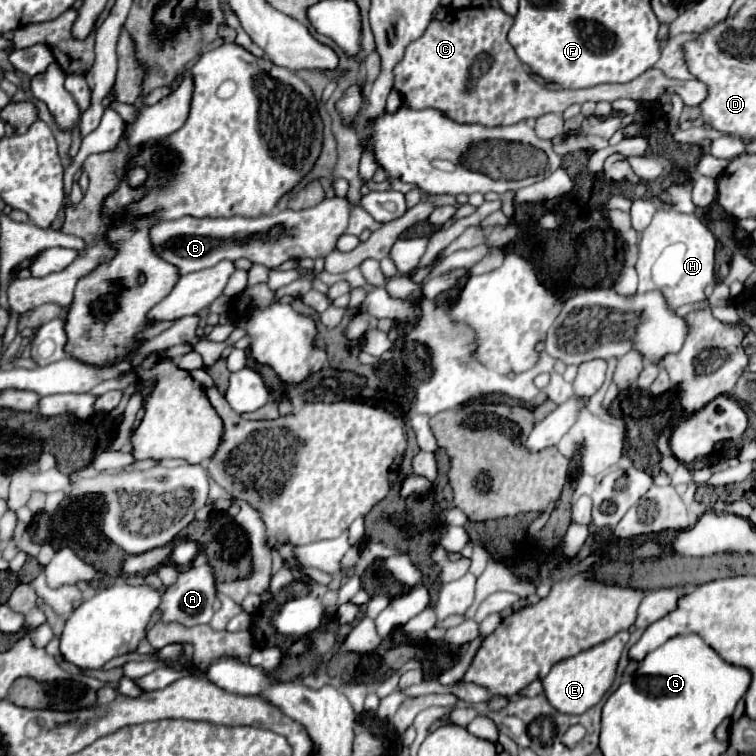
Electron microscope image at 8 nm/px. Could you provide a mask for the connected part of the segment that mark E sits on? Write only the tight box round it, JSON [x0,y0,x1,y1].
[543,631,629,715]

